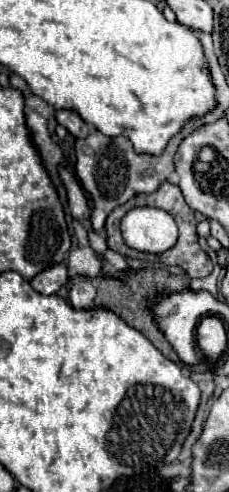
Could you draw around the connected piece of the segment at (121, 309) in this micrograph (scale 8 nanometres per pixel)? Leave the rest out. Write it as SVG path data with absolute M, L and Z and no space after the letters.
M127 269L121 273L121 277L97 277L97 279L89 279L89 281L95 281L95 289L97 289L95 307L109 307L117 317L121 317L125 323L129 323L137 331L141 331L165 357L169 357L175 363L181 363L177 353L167 343L167 339L163 337L161 329L155 325L155 321L151 319L151 313L149 313L149 305L157 293L181 291L187 287L187 283L179 275L171 275L165 269L141 269L141 271Z

